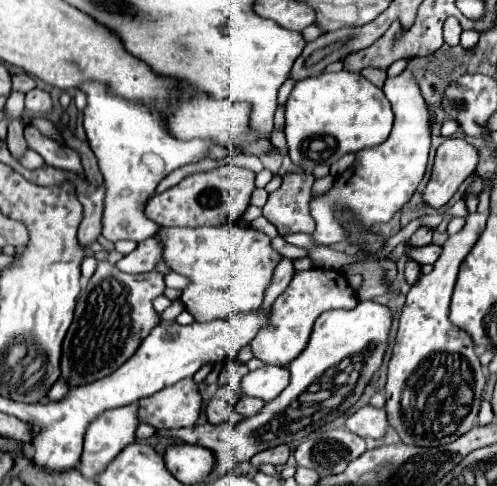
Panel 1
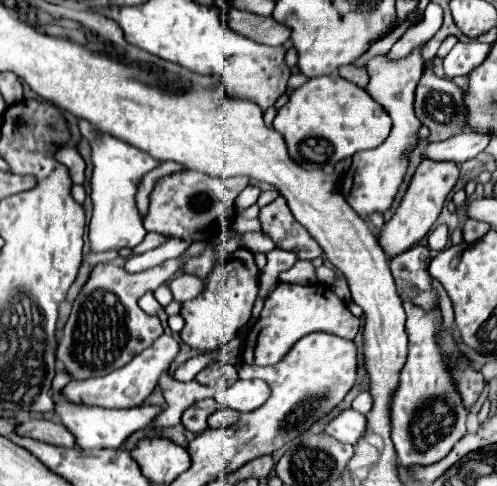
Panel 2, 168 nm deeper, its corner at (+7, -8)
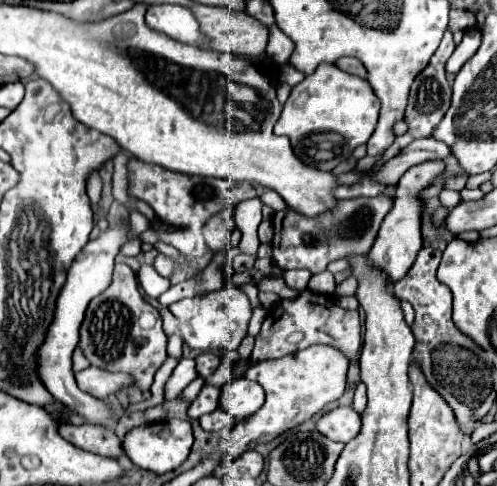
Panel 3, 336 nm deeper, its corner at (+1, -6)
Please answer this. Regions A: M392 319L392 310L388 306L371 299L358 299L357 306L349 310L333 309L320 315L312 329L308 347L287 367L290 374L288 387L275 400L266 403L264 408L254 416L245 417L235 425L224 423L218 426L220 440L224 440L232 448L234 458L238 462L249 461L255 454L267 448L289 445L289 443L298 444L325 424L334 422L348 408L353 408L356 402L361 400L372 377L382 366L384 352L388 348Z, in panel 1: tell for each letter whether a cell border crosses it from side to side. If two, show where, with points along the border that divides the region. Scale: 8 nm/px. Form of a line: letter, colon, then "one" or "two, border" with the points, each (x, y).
A: one

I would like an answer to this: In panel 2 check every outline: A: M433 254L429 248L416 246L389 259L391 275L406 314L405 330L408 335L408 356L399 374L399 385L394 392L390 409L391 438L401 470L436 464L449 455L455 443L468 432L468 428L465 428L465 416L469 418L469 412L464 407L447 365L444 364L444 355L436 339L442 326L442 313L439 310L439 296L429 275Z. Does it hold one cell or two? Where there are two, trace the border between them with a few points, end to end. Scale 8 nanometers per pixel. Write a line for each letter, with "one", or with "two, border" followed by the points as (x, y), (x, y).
A: two, border (403, 303), (409, 301), (426, 310), (438, 309)

